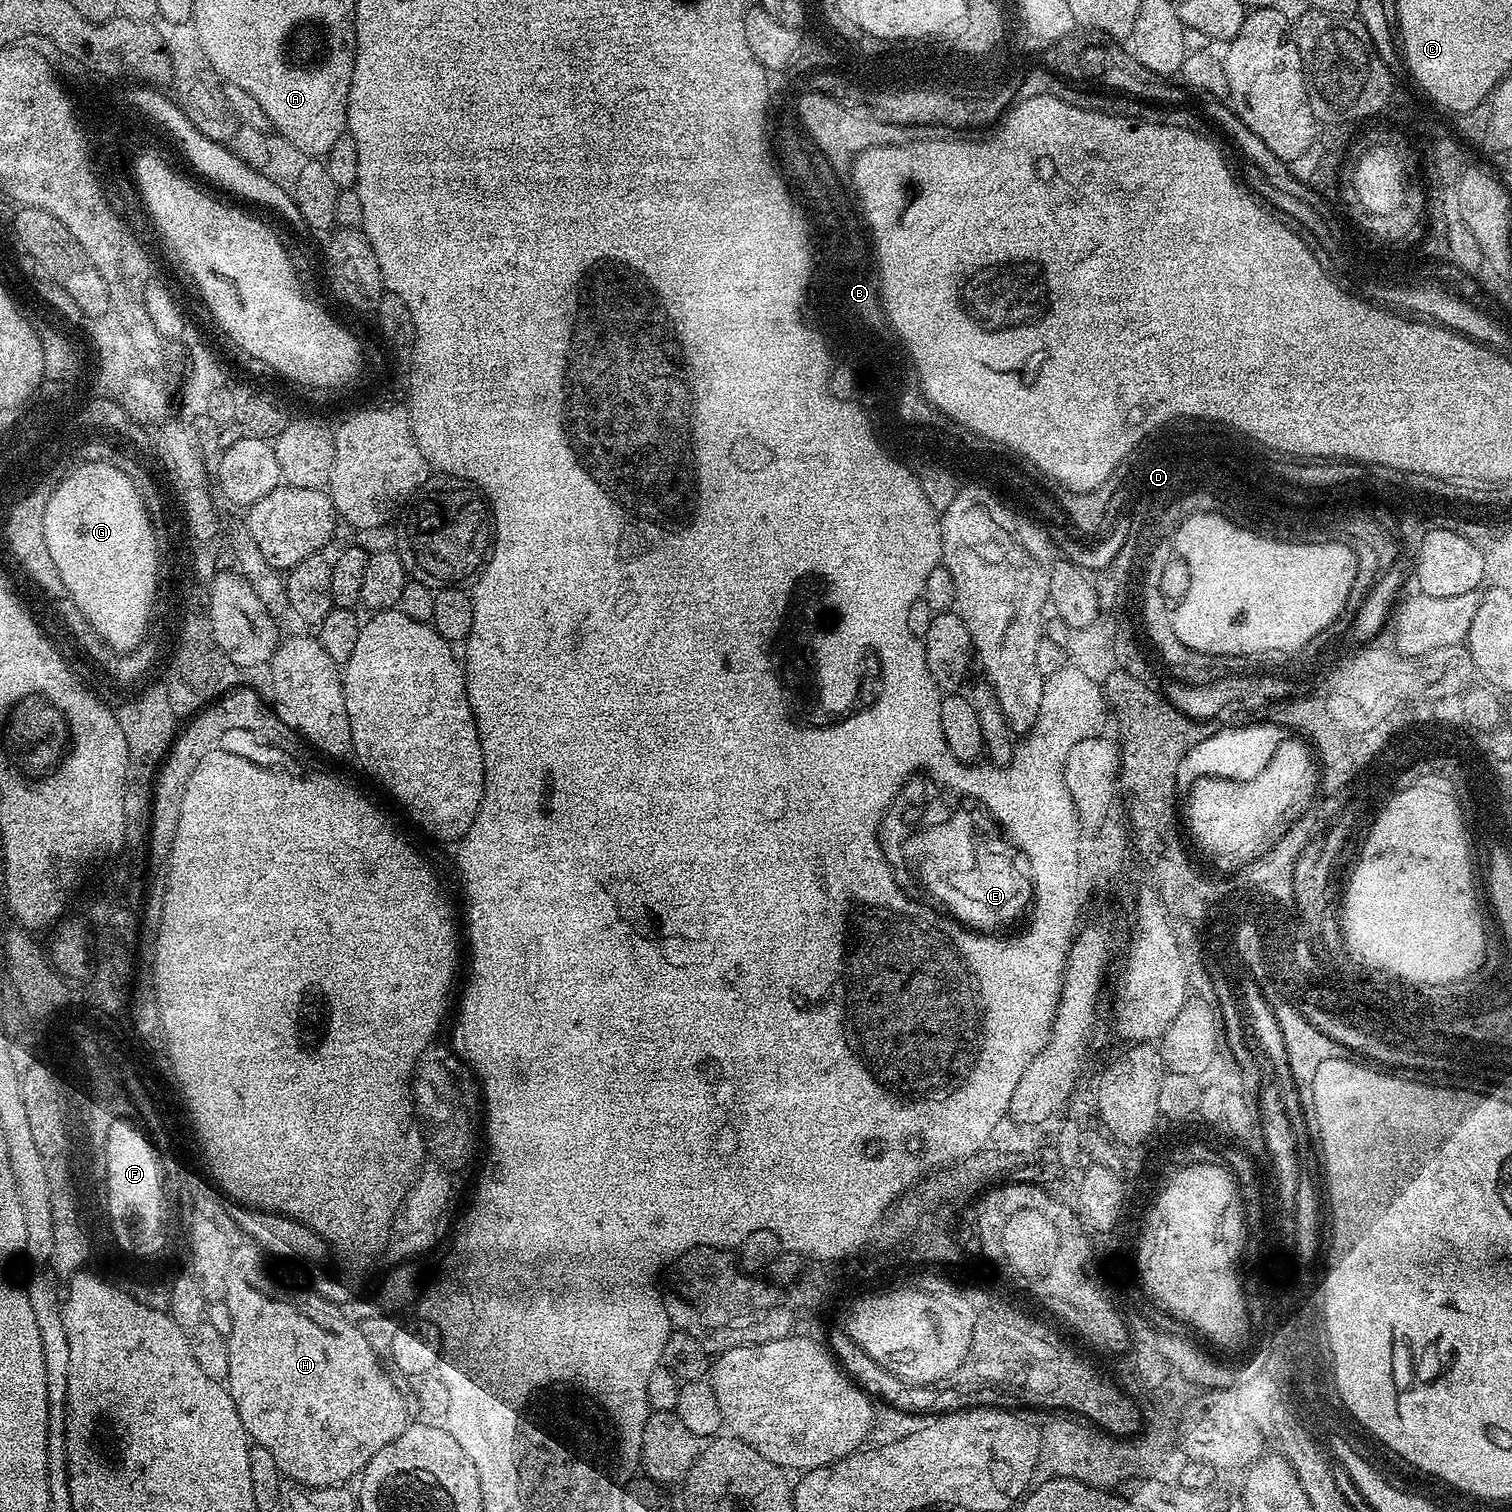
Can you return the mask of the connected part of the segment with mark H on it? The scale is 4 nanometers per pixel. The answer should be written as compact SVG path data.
M237 1255L233 1265L232 1280L228 1286L228 1292L224 1295L223 1303L228 1304L228 1328L226 1335L228 1338L228 1349L230 1350L230 1370L226 1387L234 1406L238 1410L238 1418L242 1422L248 1439L252 1444L260 1444L266 1450L270 1450L270 1455L274 1457L274 1462L278 1462L278 1470L281 1477L289 1480L297 1480L299 1484L305 1484L311 1488L331 1488L343 1485L344 1480L359 1477L365 1466L382 1450L382 1446L390 1446L398 1434L402 1434L408 1429L410 1417L408 1408L404 1405L404 1396L396 1389L394 1381L388 1377L389 1369L380 1365L381 1357L376 1355L370 1348L366 1339L362 1338L357 1325L348 1320L334 1317L327 1317L322 1311L314 1313L307 1308L300 1300L295 1300L270 1273L264 1269L264 1264L256 1256Z

